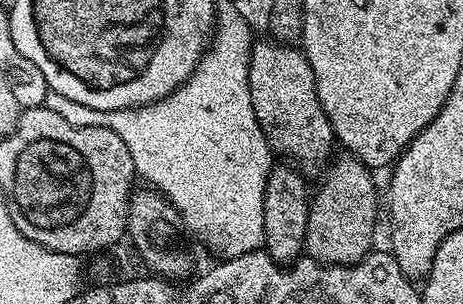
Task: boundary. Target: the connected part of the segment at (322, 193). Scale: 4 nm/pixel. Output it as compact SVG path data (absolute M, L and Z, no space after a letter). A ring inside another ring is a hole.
M349 154L335 155L325 172L326 177L310 202L305 255L321 264L359 264L375 247L374 223L378 220L378 200L380 204L380 192L374 189L375 173Z

